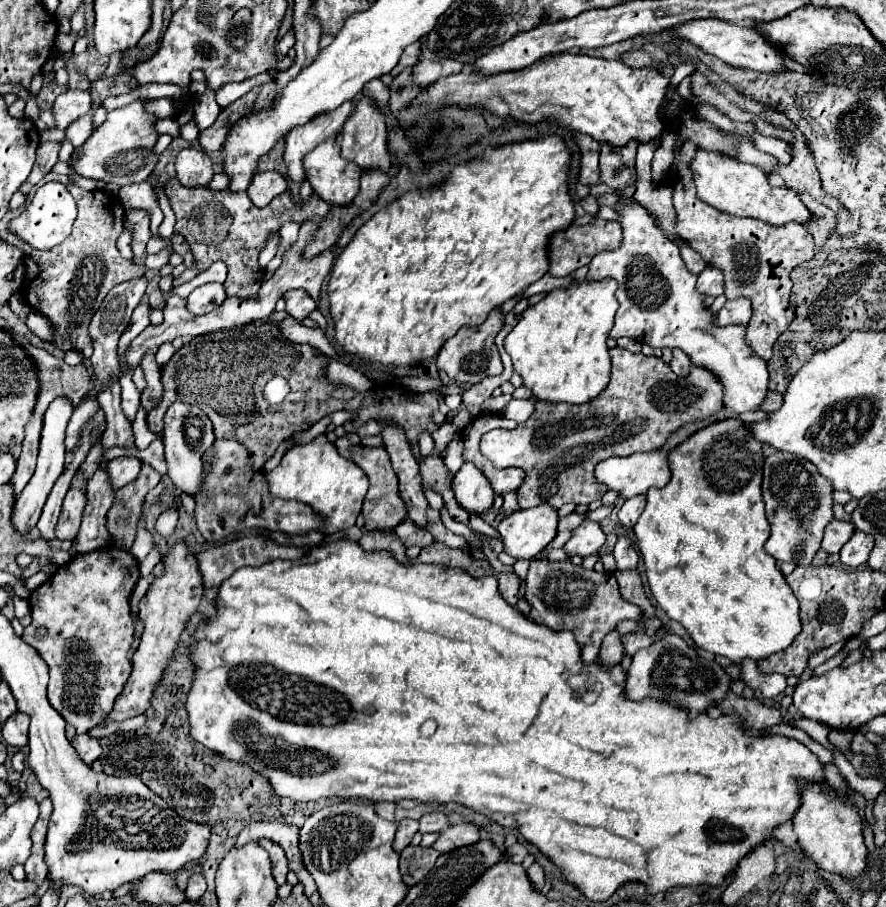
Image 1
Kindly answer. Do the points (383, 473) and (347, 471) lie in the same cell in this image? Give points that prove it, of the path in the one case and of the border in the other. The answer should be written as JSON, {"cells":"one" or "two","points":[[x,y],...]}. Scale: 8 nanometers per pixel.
{"cells":"two","points":[[334,444],[341,456],[355,462],[367,475],[370,486],[363,500],[362,513]]}

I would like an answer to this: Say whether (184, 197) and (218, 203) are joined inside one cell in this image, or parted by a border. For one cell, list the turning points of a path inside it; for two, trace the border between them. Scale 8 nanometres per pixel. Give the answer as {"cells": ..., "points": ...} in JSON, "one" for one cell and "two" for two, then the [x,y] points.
{"cells":"one","points":[[202,201]]}

